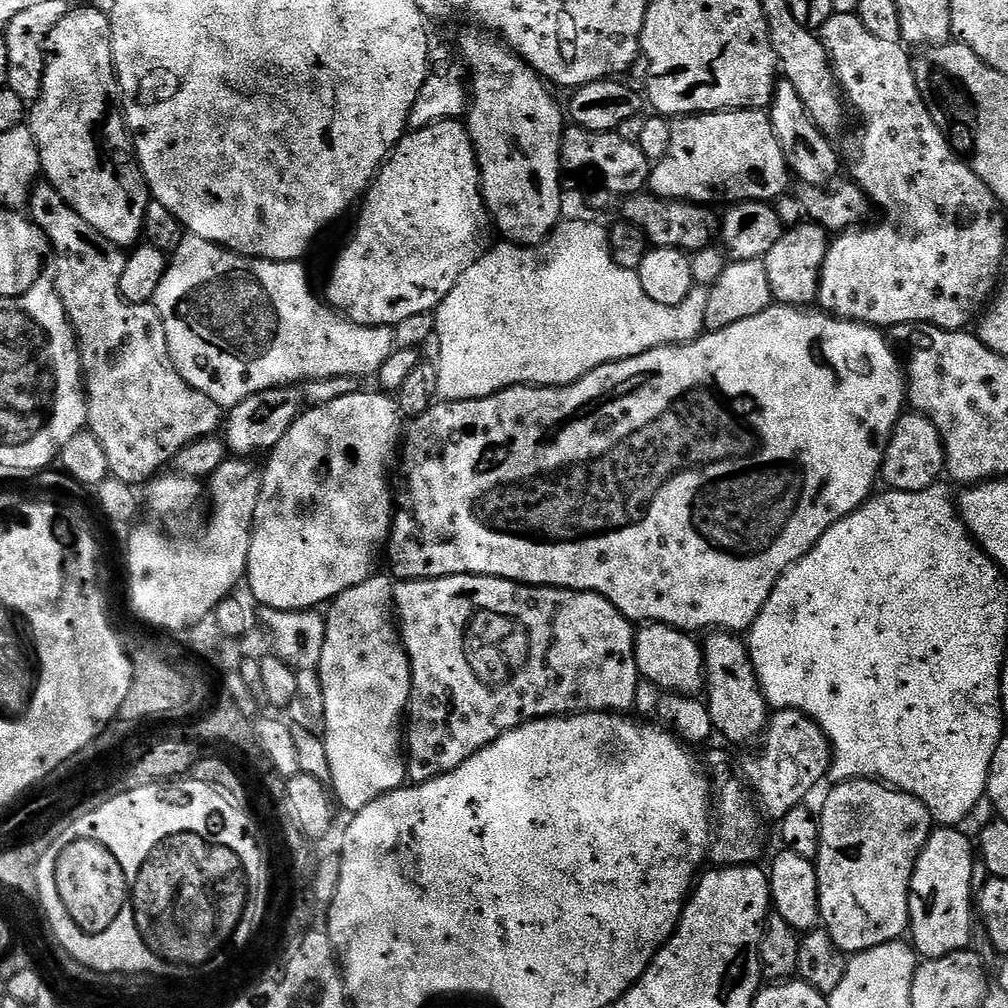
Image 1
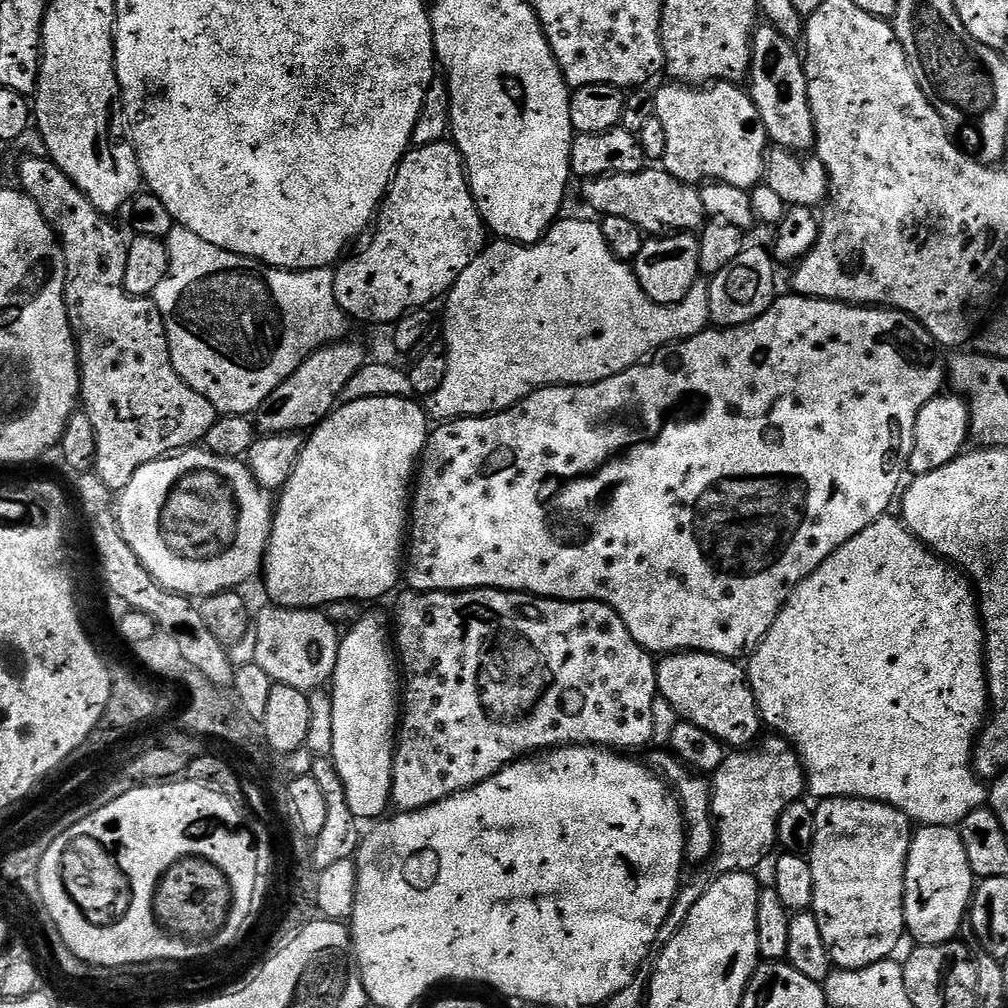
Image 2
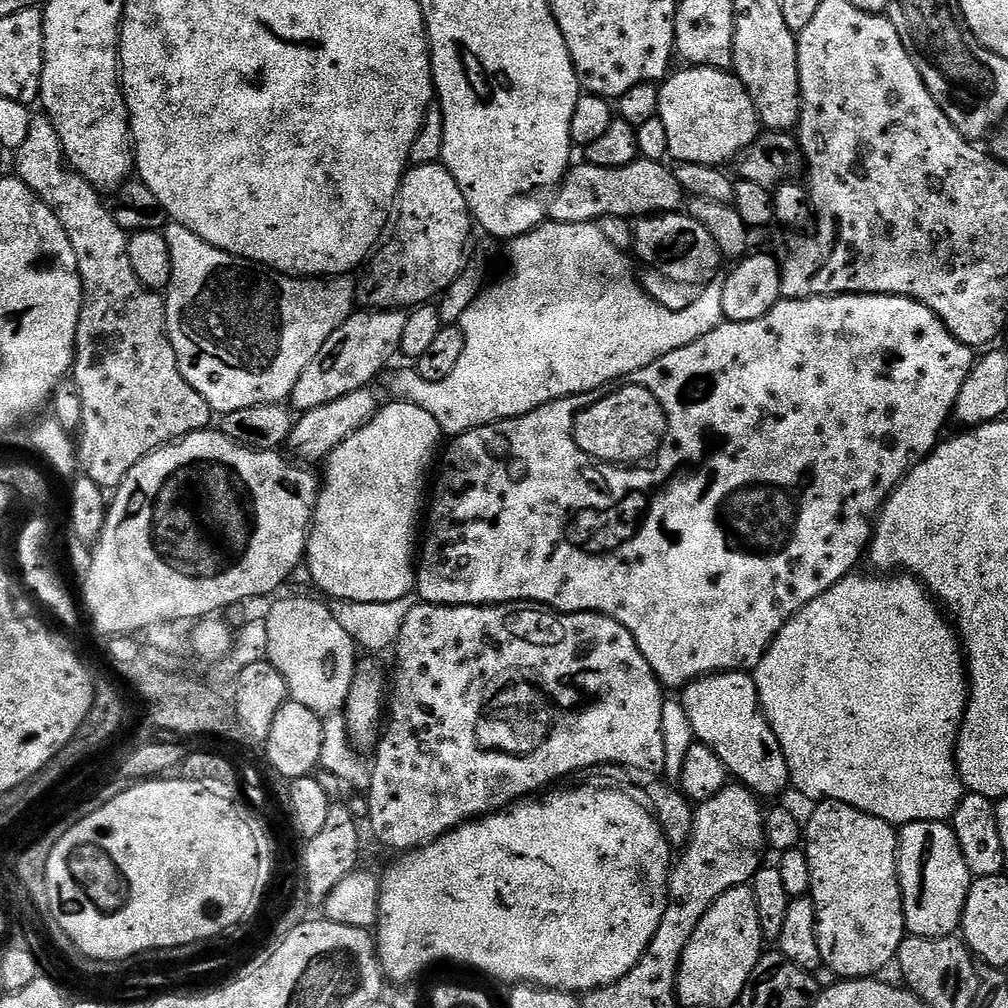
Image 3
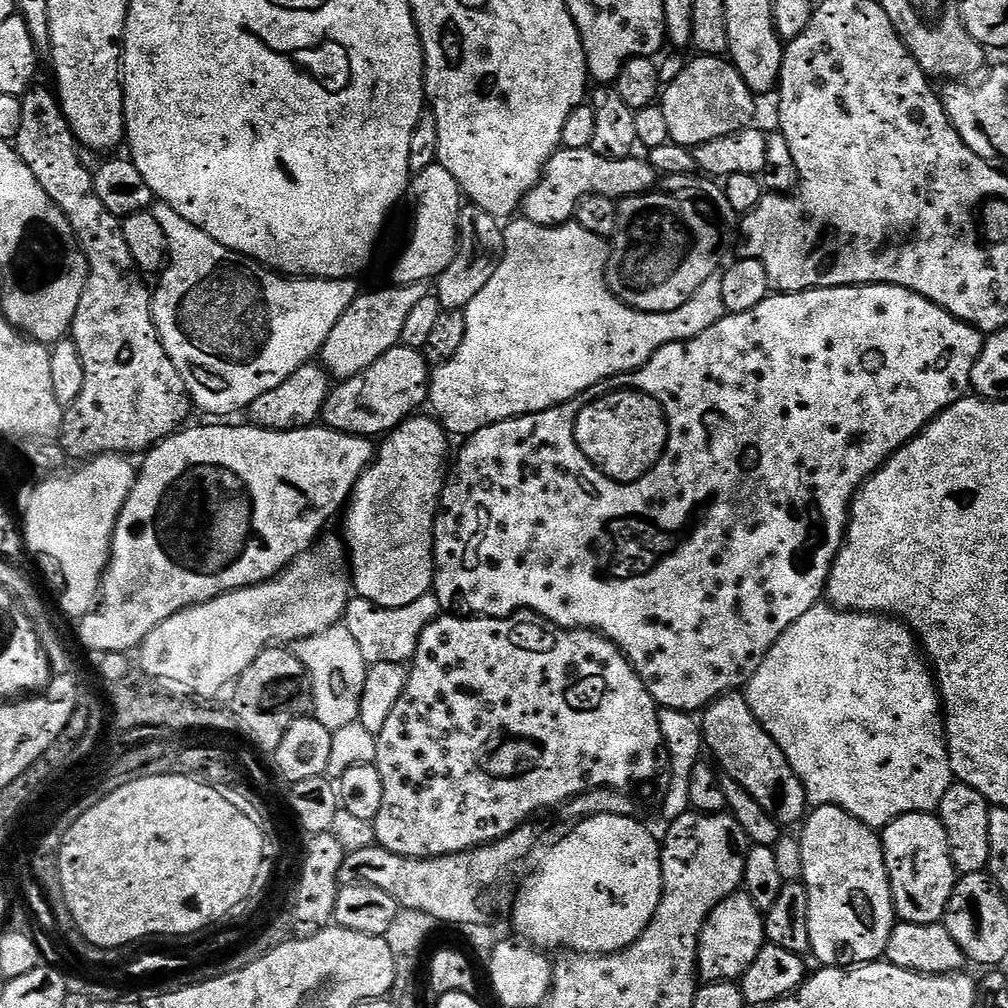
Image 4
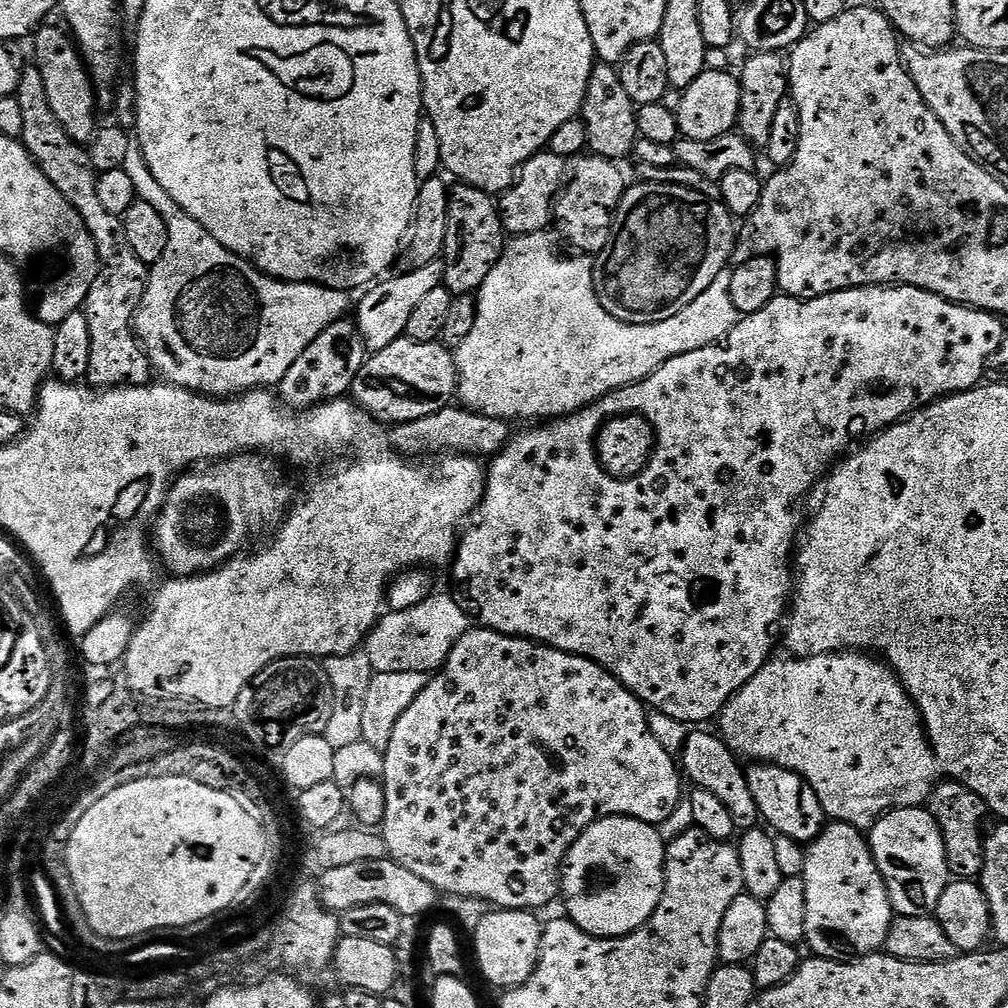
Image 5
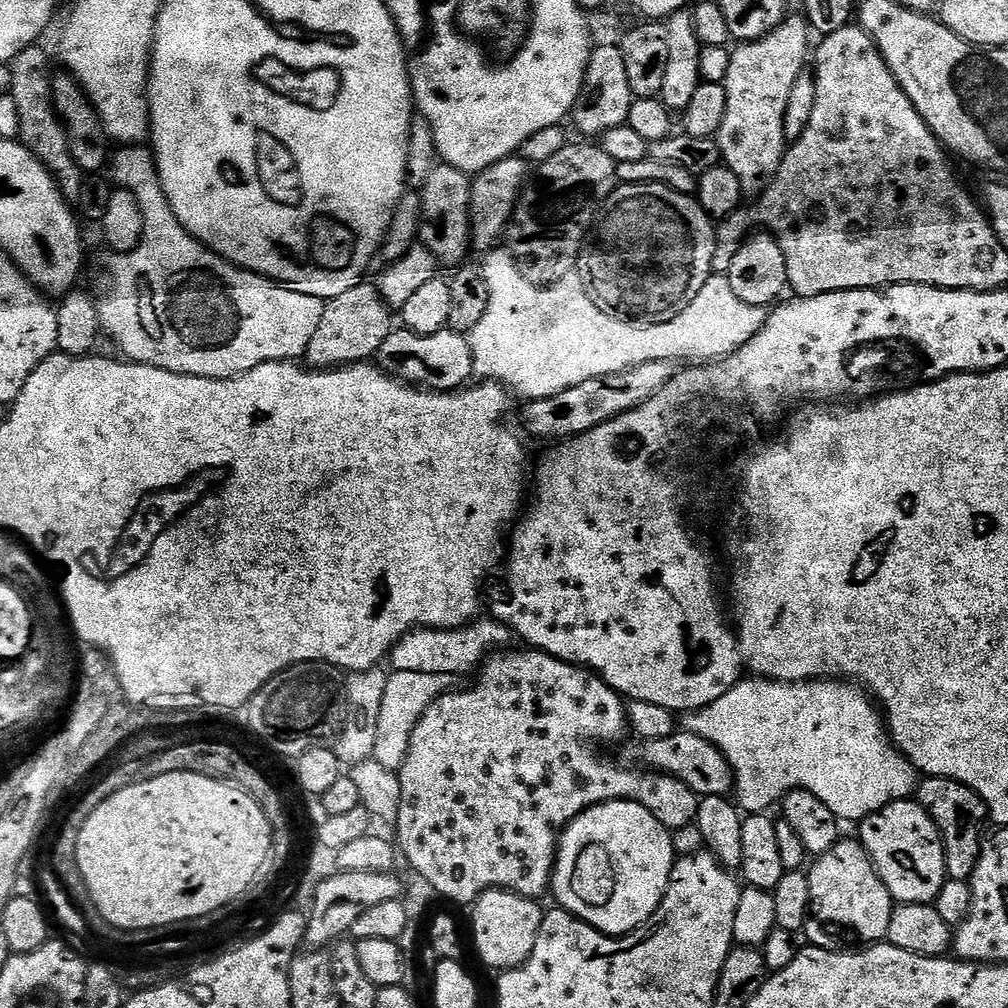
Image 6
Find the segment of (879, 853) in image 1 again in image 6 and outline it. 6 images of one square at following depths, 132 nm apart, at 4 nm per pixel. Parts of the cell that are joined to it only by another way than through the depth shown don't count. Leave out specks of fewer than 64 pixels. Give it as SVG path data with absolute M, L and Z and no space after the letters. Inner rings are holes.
M842 838L829 852L815 857L812 869L807 869L806 875L810 882L810 906L808 907L808 920L804 924L804 932L809 935L814 948L825 948L831 952L843 952L860 946L871 946L883 941L888 935L890 914L894 901L890 890L877 874L868 852L859 839Z

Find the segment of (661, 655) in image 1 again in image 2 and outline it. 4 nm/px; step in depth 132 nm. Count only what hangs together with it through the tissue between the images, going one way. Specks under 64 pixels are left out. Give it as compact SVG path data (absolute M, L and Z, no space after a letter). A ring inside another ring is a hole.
M674 652L656 665L656 691L659 699L674 706L683 723L702 726L706 734L714 734L729 749L744 750L761 735L762 721L752 685L745 669L738 665L736 660L709 652Z

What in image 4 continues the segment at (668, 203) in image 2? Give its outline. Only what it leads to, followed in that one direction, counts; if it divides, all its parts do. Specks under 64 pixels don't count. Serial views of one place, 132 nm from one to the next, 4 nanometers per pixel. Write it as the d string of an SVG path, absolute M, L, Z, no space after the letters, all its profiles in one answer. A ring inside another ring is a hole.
M590 148L556 149L546 162L544 172L539 182L526 194L522 205L523 219L534 222L538 226L557 228L560 224L567 224L577 215L581 200L587 196L601 196L617 202L628 196L643 196L657 187L658 173L647 159L636 160L635 155L624 160L611 160L594 154Z

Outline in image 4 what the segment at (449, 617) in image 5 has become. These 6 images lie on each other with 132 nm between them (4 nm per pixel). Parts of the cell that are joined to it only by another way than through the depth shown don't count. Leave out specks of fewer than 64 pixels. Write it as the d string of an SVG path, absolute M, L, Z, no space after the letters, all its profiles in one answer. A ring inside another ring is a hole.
M434 594L418 598L418 602L410 602L410 606L401 608L379 608L368 600L352 598L348 601L342 623L350 630L350 634L354 634L354 642L358 642L358 650L362 650L362 658L369 666L376 663L404 666L416 652L416 643L422 629L441 612L440 603Z

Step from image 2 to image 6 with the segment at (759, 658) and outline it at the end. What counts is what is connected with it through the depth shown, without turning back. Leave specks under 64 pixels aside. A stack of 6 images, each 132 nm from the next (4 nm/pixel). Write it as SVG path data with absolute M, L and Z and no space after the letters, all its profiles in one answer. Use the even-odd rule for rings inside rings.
M763 678L741 679L718 702L689 712L683 717L683 731L706 738L722 753L732 768L734 800L745 813L764 814L799 788L814 794L818 802L830 806L837 820L859 822L915 793L918 773L900 749L892 743L881 709L863 687L836 678L809 680L803 684L783 684Z

